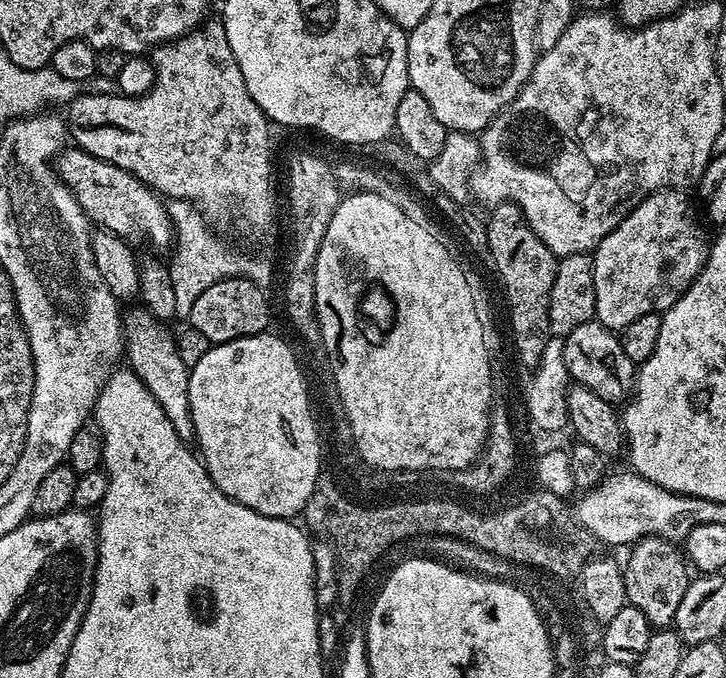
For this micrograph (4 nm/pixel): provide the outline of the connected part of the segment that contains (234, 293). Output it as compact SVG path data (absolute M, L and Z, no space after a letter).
M220 280L214 286L210 286L206 294L199 296L186 320L191 328L206 334L212 346L247 336L259 336L269 331L268 300L264 296L267 296L265 289L259 288L251 280Z

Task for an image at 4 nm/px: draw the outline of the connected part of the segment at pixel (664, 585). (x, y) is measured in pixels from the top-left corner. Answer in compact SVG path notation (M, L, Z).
M647 536L637 540L629 552L632 553L629 554L628 561L625 559L622 564L627 603L642 610L653 629L669 627L674 614L678 614L682 594L686 594L690 581L690 568L685 553L673 541L663 540L660 536Z

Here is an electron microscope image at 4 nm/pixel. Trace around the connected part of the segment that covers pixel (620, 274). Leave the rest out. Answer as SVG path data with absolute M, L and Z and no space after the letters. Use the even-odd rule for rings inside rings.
M664 188L637 206L633 212L594 249L595 319L606 328L619 330L642 314L668 311L708 261L709 237L704 237L691 212L689 193Z

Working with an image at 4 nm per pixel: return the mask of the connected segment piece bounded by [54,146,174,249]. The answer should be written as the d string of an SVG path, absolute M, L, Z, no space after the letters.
M75 146L65 147L57 155L54 167L56 177L72 191L78 206L82 206L93 225L132 242L145 240L152 248L173 247L172 219L168 216L165 201L133 172L94 158L89 152Z

